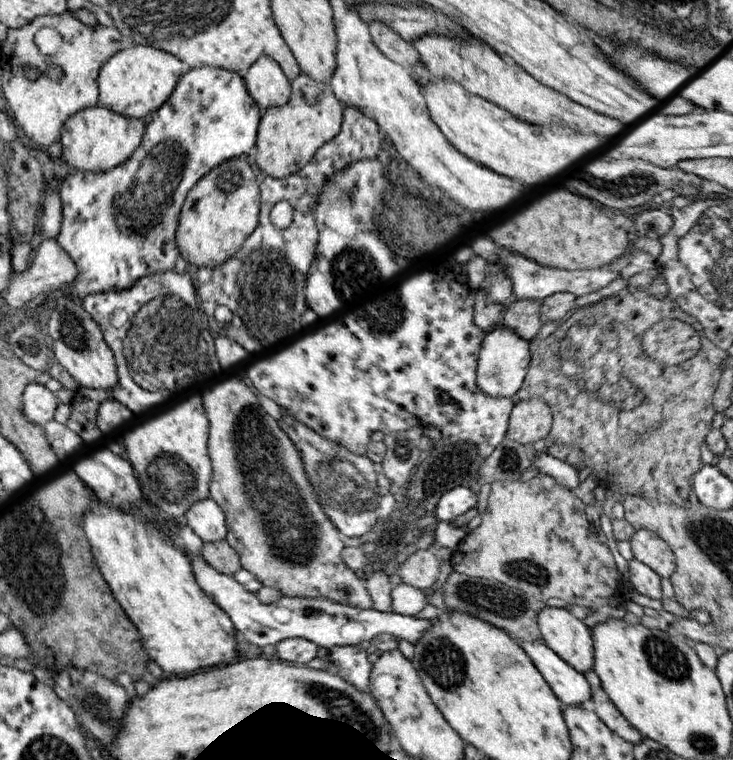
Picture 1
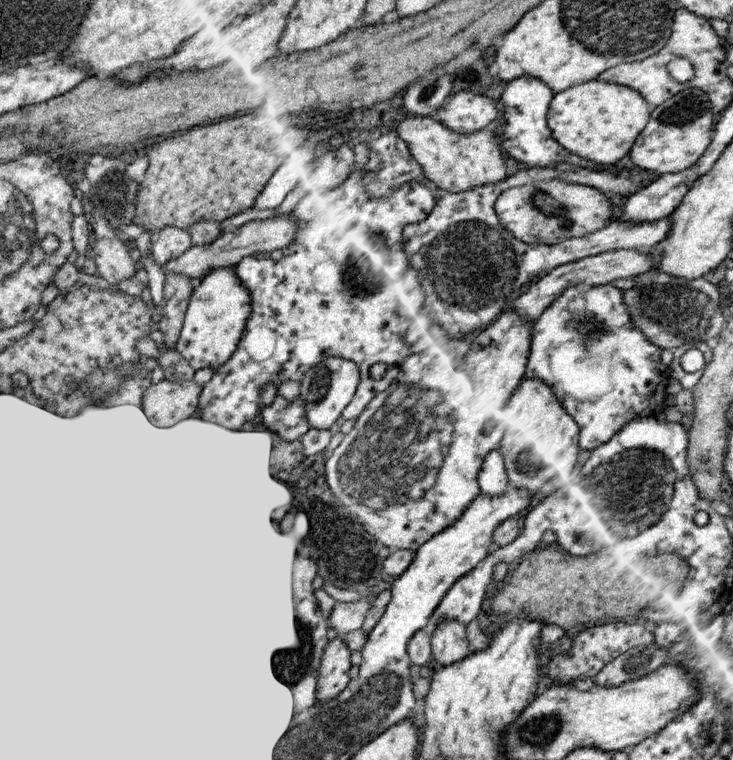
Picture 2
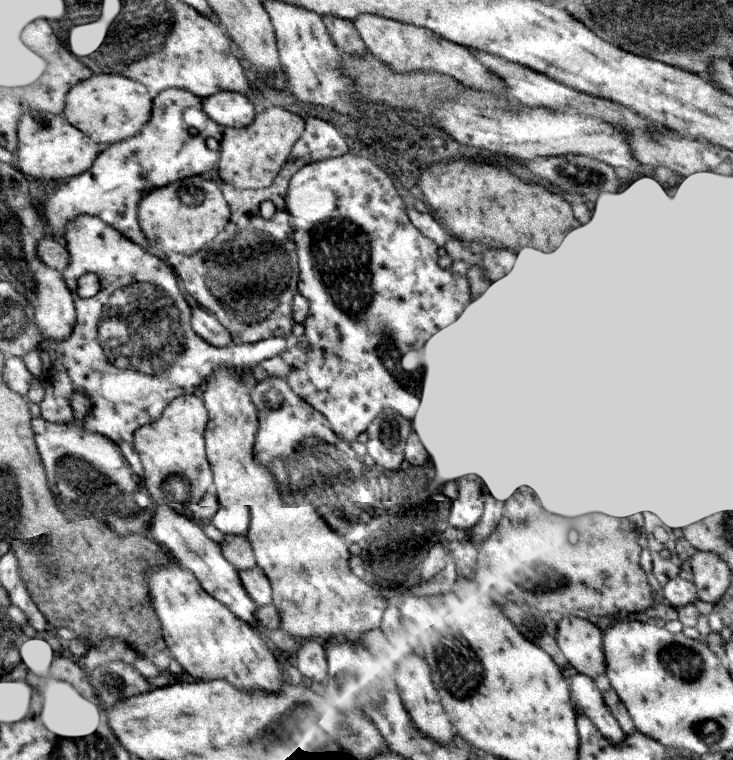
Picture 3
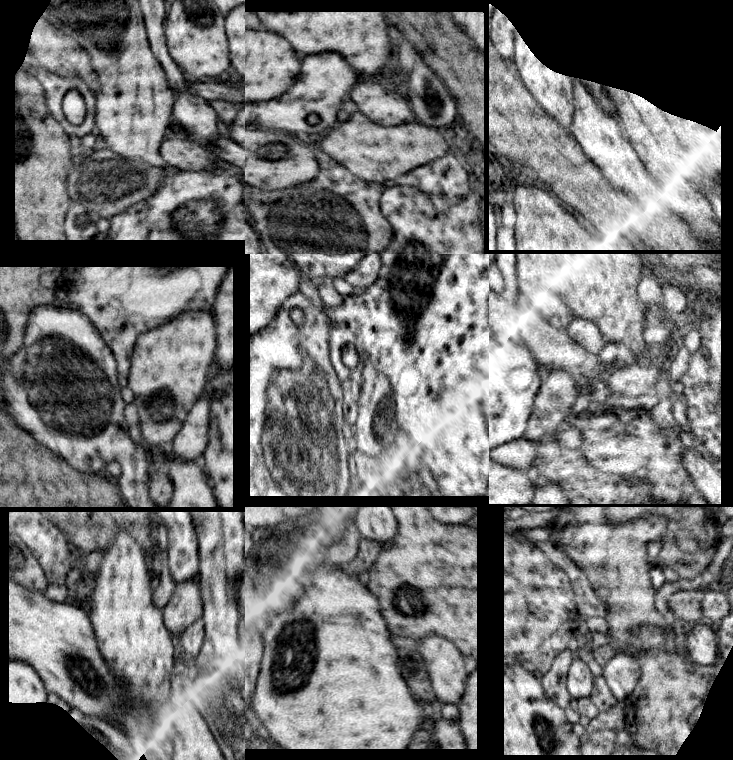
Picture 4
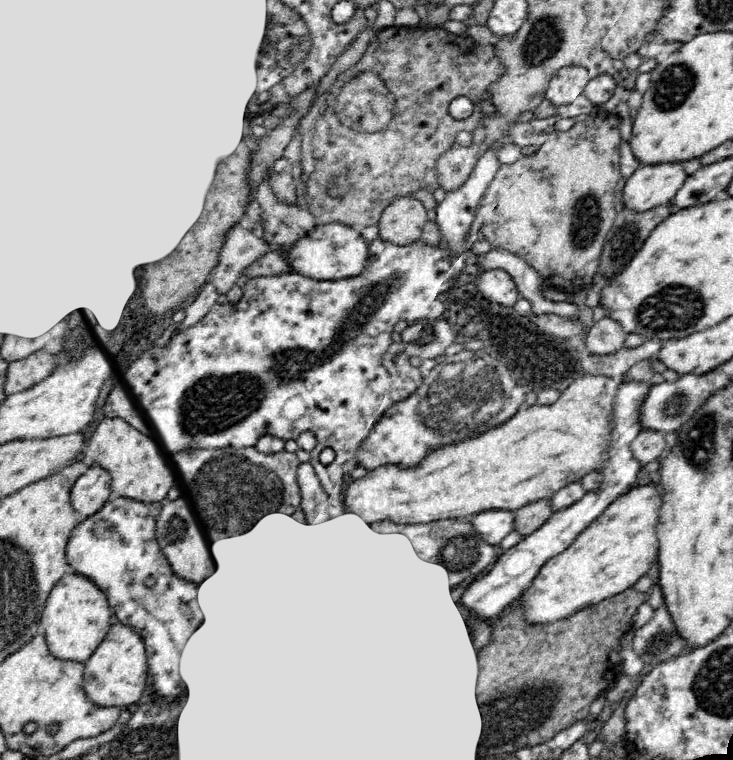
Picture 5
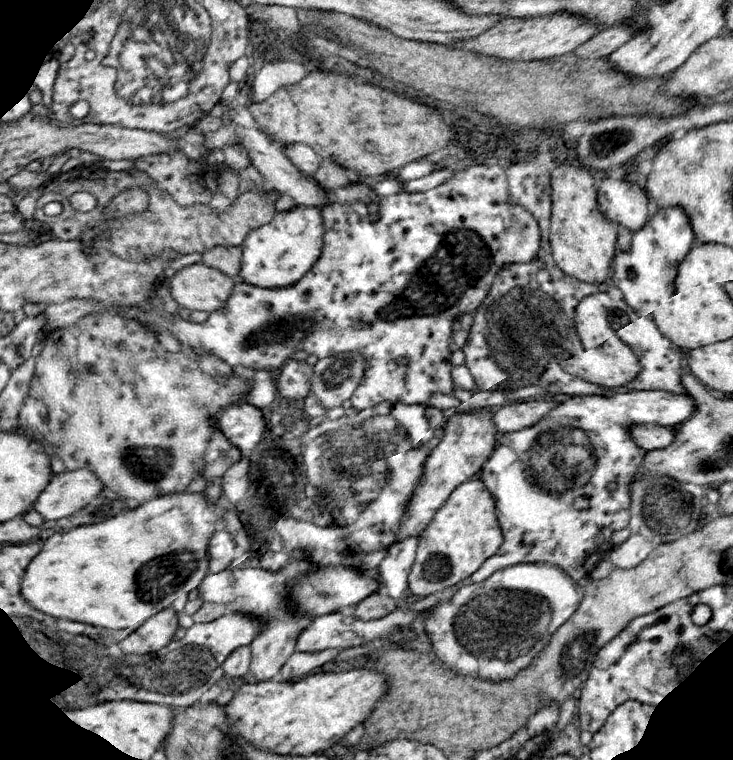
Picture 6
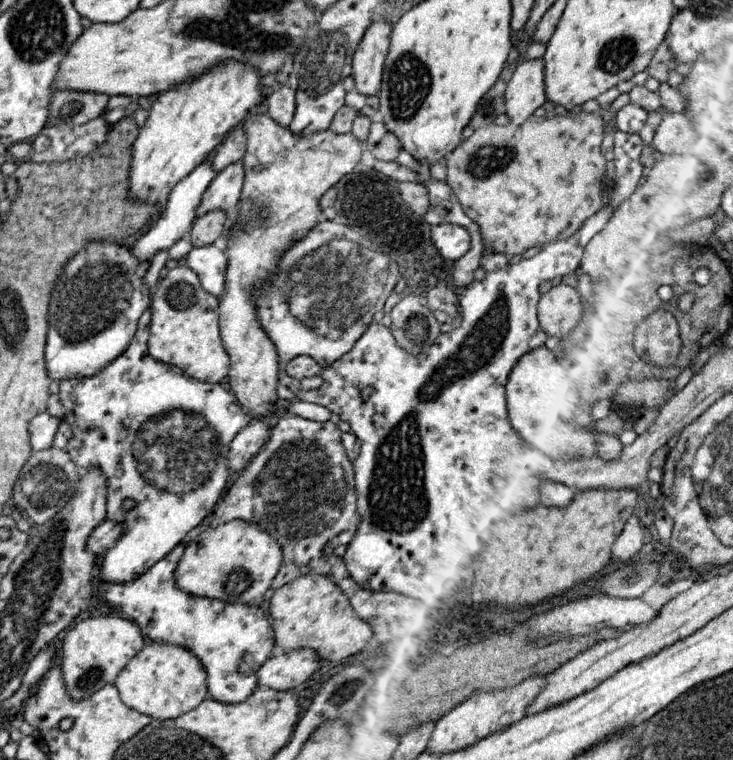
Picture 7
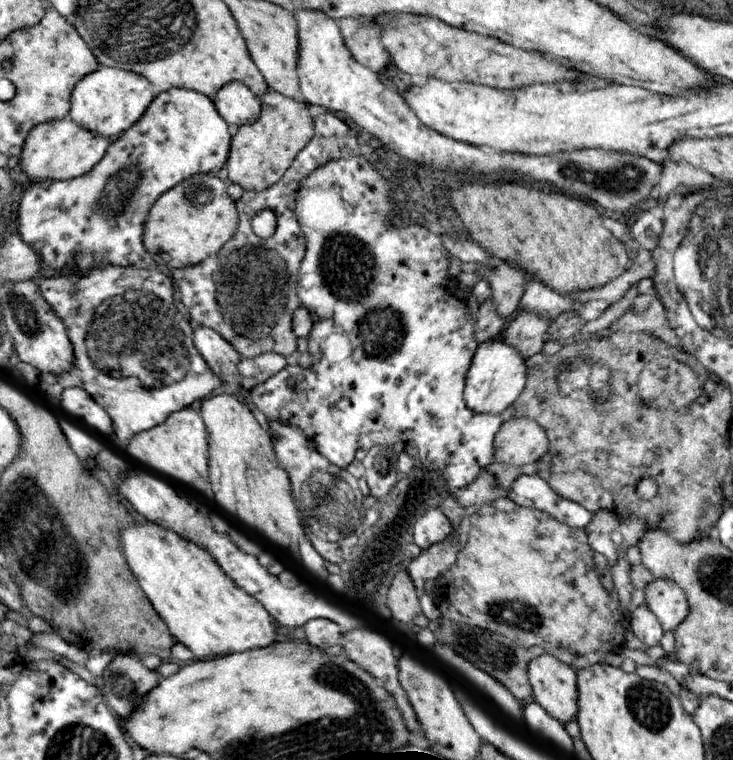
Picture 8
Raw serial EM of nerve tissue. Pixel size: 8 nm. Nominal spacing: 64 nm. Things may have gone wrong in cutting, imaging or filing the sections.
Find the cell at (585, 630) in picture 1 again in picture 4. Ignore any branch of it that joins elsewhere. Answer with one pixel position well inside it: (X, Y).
(445, 658)

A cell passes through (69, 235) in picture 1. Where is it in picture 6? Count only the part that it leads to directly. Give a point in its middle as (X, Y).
(646, 275)

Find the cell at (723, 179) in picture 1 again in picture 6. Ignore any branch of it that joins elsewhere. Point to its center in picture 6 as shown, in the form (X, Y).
(419, 18)

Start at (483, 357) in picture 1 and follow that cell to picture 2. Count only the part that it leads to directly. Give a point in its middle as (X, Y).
(217, 312)

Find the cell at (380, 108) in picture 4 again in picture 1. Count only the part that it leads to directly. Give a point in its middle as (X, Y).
(267, 80)

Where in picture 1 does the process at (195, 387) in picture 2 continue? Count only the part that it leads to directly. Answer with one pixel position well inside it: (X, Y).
(530, 422)

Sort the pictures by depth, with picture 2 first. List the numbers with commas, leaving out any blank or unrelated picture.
2, 4, 6, 7, 3, 5, 8, 1

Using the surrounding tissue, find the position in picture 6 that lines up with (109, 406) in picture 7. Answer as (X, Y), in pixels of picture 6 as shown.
(568, 532)

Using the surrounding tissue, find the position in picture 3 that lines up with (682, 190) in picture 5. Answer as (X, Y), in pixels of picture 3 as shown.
(580, 677)

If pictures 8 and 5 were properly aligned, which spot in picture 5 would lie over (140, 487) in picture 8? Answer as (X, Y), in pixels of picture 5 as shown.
(475, 614)

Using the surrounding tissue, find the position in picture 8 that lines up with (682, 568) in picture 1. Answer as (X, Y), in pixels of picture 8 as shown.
(688, 616)

